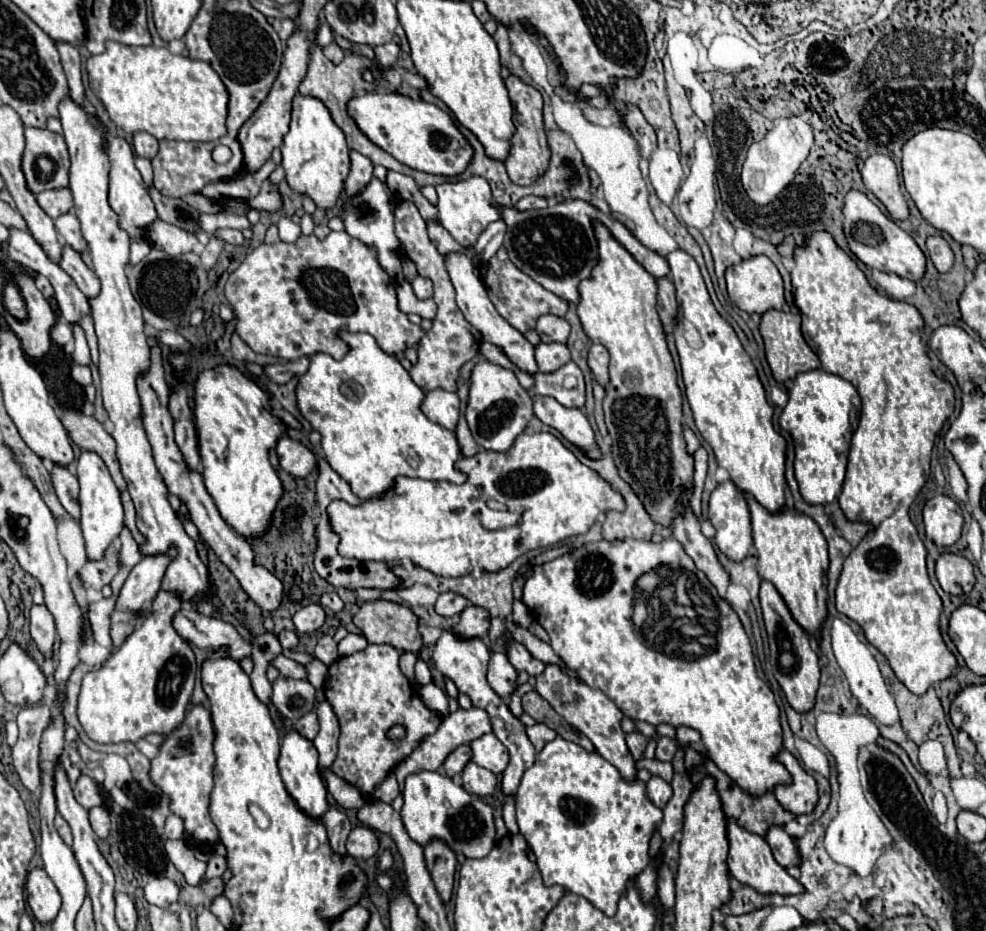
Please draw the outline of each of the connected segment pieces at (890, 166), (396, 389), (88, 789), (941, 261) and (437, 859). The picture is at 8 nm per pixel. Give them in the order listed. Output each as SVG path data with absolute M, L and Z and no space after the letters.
M872 154L862 168L864 186L886 206L894 220L908 218L908 204L900 192L896 164L884 154Z
M342 332L340 338L350 346L350 352L342 360L334 360L328 354L314 354L310 358L308 372L296 386L298 408L312 428L322 434L322 450L332 470L338 472L338 476L348 482L352 492L362 500L380 498L392 490L392 484L398 476L464 484L466 474L456 468L456 460L460 456L456 434L428 420L420 412L424 392L412 382L398 358L382 352L370 334Z
M82 774L78 778L78 782L74 784L74 798L86 810L92 808L92 806L100 806L102 804L102 796L100 796L98 784L90 776L86 776L86 774Z
M928 236L926 248L930 252L930 258L938 272L948 272L954 262L954 254L950 250L950 244L942 236Z
M430 842L430 846L424 848L424 858L442 904L448 904L454 886L456 854L448 846L442 846L442 842Z

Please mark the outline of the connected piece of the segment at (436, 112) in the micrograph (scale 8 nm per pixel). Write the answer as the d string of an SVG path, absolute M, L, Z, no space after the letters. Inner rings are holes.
M366 92L364 98L350 98L346 104L348 116L368 136L370 142L392 154L402 164L440 176L458 176L466 170L472 150L466 146L464 136L458 132L454 122L438 106L424 100L414 100L402 94L380 94ZM458 140L458 148L450 148L450 142Z

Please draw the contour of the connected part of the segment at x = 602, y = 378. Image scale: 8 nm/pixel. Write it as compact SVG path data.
M592 344L588 350L588 366L594 378L606 386L608 384L608 350L602 344Z

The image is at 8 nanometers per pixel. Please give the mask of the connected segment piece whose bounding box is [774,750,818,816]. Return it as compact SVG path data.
M782 750L776 758L778 758L778 762L782 762L788 768L788 772L792 774L792 780L794 780L790 786L774 788L778 802L782 804L784 810L790 810L794 816L810 814L818 804L816 780L800 766L800 762L788 750Z

